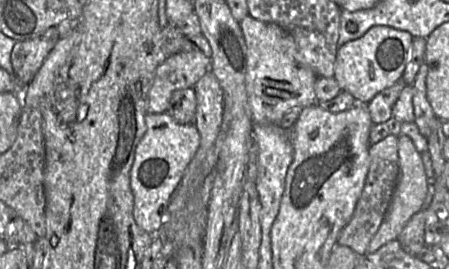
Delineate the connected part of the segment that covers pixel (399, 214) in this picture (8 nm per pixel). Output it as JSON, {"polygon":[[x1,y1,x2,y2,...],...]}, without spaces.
{"polygon":[[405,135,398,136,398,163,399,176,391,202,380,227,368,245,366,253,373,253,386,243,397,239,410,218,422,208,427,193,428,180,421,154,417,151,411,138]]}

